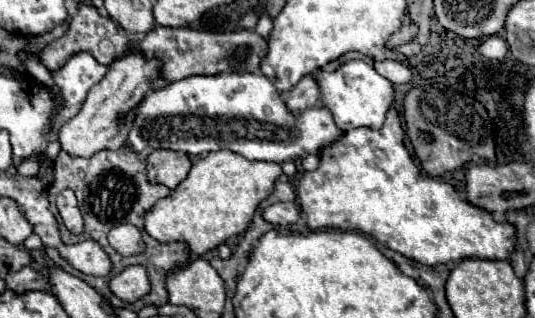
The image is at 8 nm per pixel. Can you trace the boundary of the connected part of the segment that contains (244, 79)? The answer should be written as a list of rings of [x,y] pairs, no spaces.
[[[238,72],[188,76],[168,82],[148,92],[136,108],[124,112],[120,124],[128,128],[126,146],[136,154],[142,154],[148,146],[152,150],[168,148],[188,156],[230,150],[248,160],[270,160],[278,164],[304,154],[318,154],[320,148],[330,144],[330,140],[338,140],[342,134],[326,108],[314,106],[294,116],[266,76]]]

